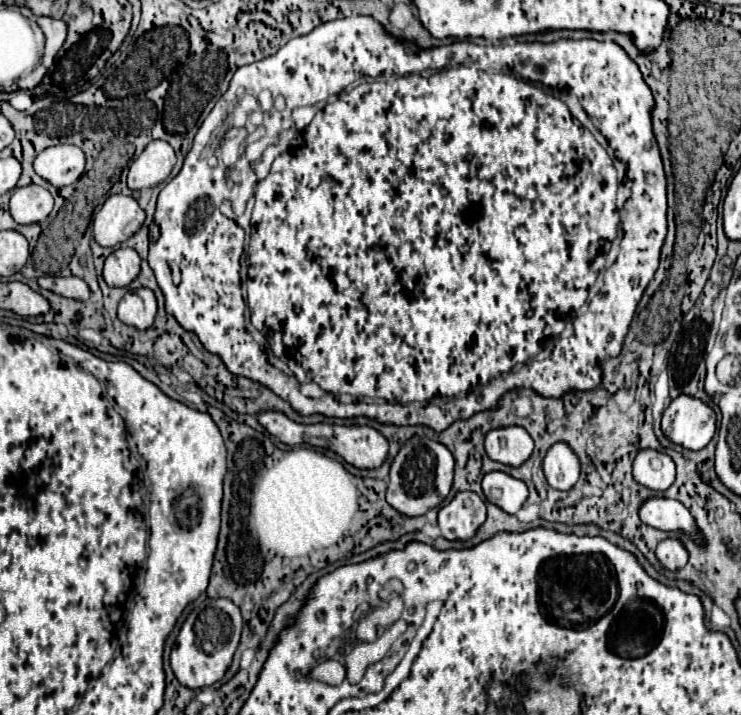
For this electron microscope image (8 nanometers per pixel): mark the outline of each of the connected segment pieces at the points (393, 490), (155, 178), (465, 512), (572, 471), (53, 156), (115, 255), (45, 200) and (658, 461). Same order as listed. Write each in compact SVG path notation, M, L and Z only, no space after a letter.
M414 436L398 452L390 466L390 484L386 492L386 502L404 516L416 518L424 516L428 510L438 508L450 494L454 478L454 456L440 442Z
M164 140L150 142L144 152L132 162L128 174L128 188L142 190L164 182L176 164L174 148Z
M458 492L452 502L440 508L438 526L446 540L466 542L486 520L486 504L474 492Z
M554 444L544 458L544 476L554 490L570 490L580 476L580 462L566 444Z
M68 144L50 146L36 156L34 170L52 186L70 186L84 172L84 152Z
M118 248L106 258L104 280L108 286L128 286L140 272L140 256L134 248Z
M30 184L24 188L16 188L10 198L10 214L18 224L36 224L46 220L52 212L54 198L48 190Z
M640 450L634 460L634 480L650 490L664 492L676 476L674 462L668 454L656 450Z

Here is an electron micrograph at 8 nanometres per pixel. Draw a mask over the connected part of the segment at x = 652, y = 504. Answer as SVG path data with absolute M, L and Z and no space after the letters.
M650 498L640 508L640 520L652 528L666 532L682 532L690 540L704 544L704 534L698 530L692 514L678 500Z

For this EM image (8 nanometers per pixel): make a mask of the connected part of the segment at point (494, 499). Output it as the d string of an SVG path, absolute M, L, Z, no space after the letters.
M504 472L486 474L482 480L482 490L486 500L506 514L516 514L528 498L528 486Z

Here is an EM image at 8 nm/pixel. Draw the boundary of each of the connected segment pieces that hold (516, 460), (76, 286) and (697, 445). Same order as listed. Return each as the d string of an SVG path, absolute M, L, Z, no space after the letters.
M498 428L486 436L486 454L490 460L506 466L524 464L530 458L532 448L534 442L524 428Z
M42 276L42 278L38 278L38 284L40 284L40 288L60 294L64 298L72 298L72 300L80 300L80 302L86 302L90 298L88 284L76 276L68 276L68 278Z
M682 394L664 410L662 432L682 448L702 450L716 432L716 414L704 402Z

